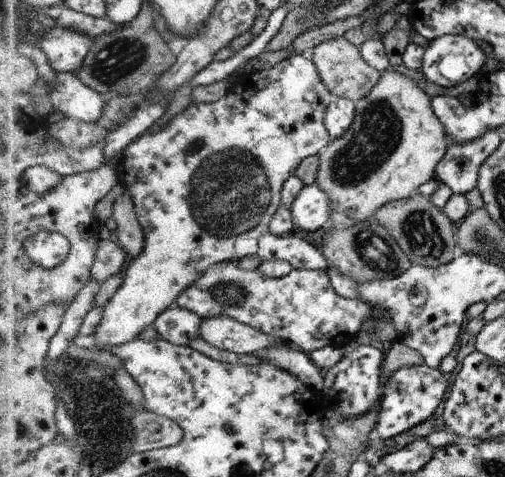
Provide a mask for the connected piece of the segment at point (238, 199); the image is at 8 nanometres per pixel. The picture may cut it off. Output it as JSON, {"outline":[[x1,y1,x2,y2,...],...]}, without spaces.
{"outline":[[296,54,290,56,282,62,278,62,268,70,254,71,252,80,244,80,222,100,216,103,193,103,186,112,176,115,166,126,162,127,158,132,149,133,140,136,133,141,121,155,124,161,124,172,122,174,122,183,127,187,127,191,133,195,137,212,142,224,146,230,147,246,146,251,136,259,131,259,128,267,125,270,125,284,121,290,114,296,114,299,105,307,101,326,96,330,95,337,97,344,94,348,99,348,103,351,111,353,113,349,122,347,127,343,140,339,142,332,148,326,155,326,158,318,163,313,166,313,171,307,176,305,177,299,191,285,194,285,207,271,215,265,219,265,225,261,234,261,240,263,247,257,259,257,263,261,273,259,286,260,292,269,315,269,326,271,330,265,325,260,325,256,320,250,316,249,312,244,292,236,278,237,272,234,269,230,269,222,273,219,273,215,281,205,281,190,284,188,284,182,290,175,295,175,298,166,301,165,306,158,318,155,331,142,328,128,325,127,325,115,328,113,329,106,334,102,335,97,322,83,320,72,317,71,317,66,310,58,309,54]]}

